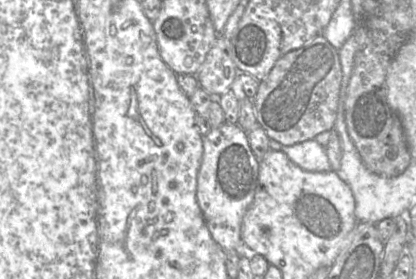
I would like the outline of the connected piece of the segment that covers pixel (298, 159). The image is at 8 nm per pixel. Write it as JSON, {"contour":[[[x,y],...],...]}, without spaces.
{"contour":[[[269,139],[269,147],[272,150],[283,152],[295,165],[305,171],[327,172],[332,170],[325,148],[314,139],[291,146],[285,146]]]}

